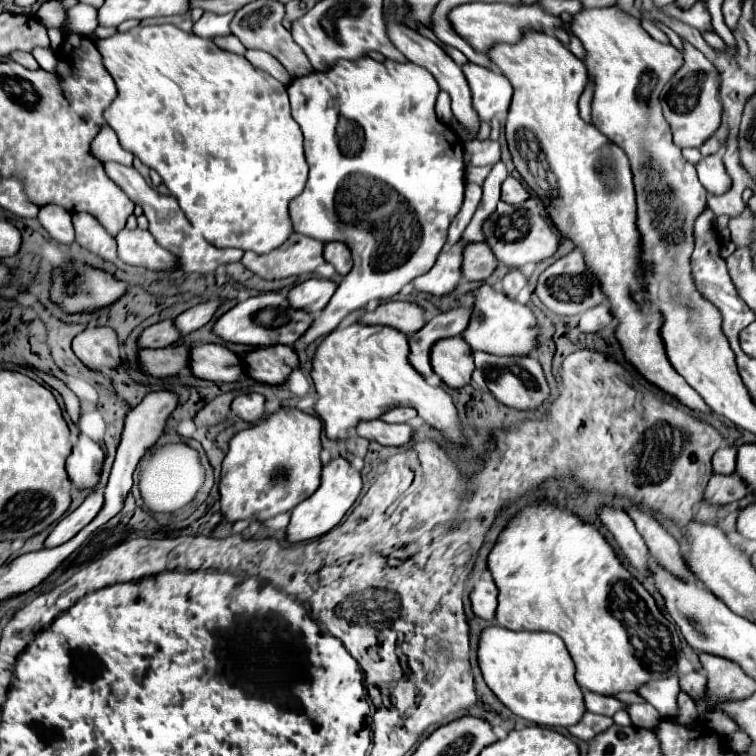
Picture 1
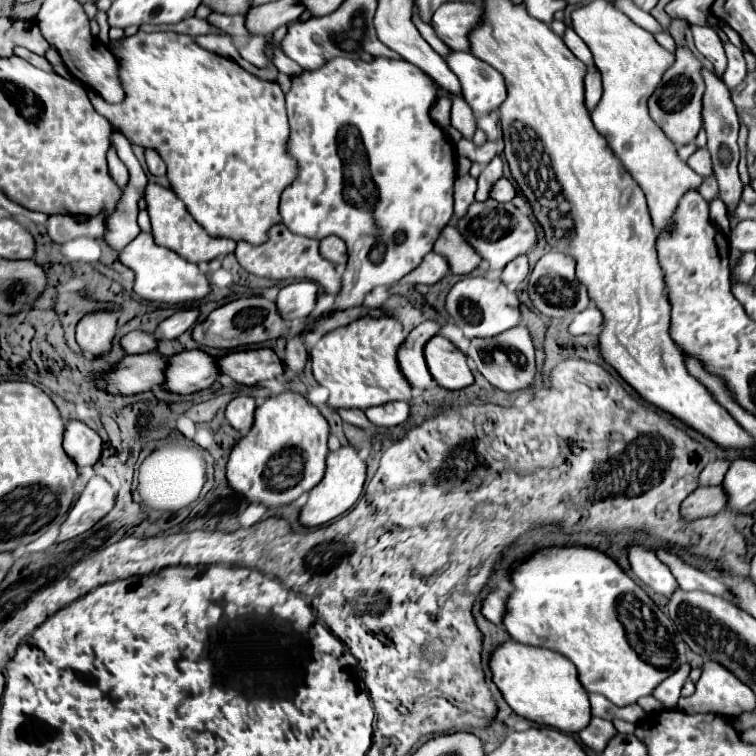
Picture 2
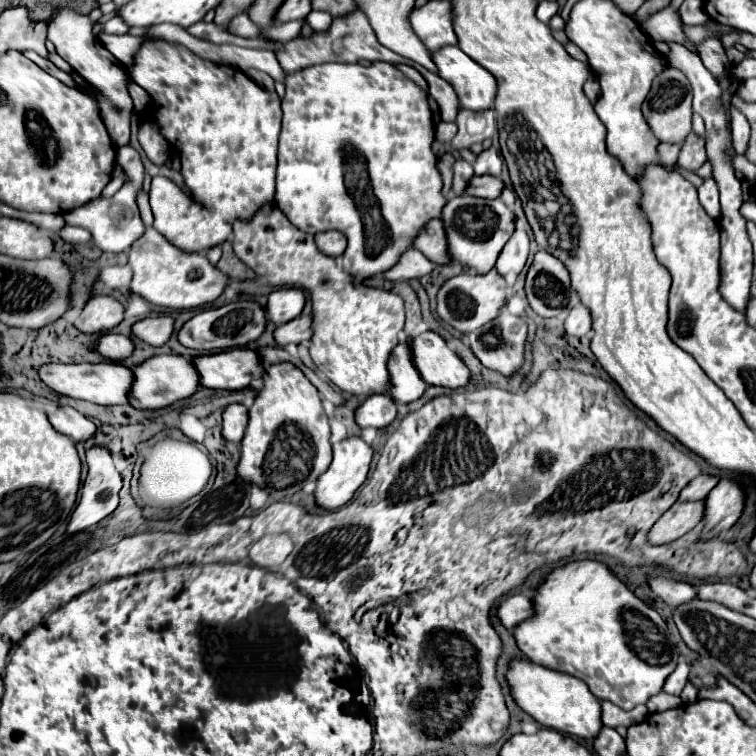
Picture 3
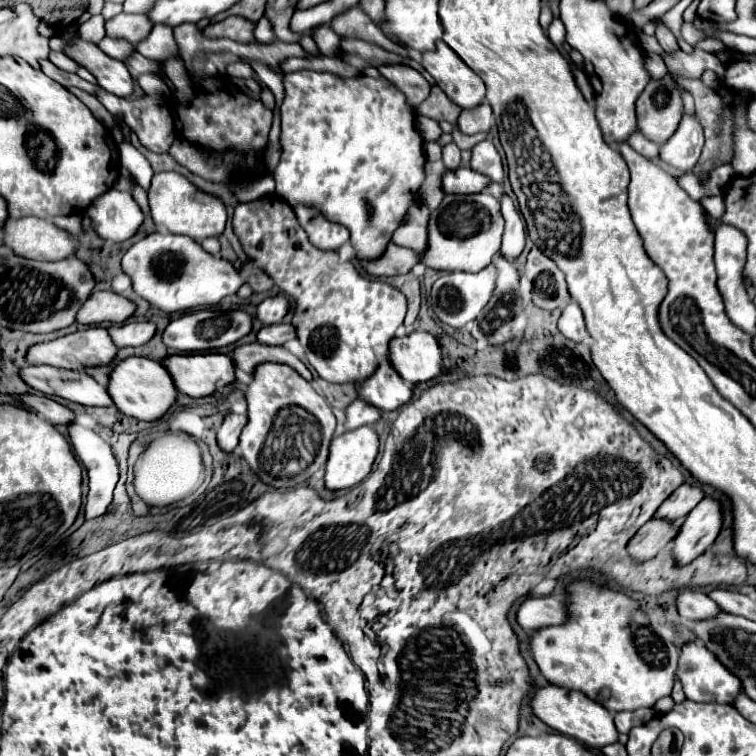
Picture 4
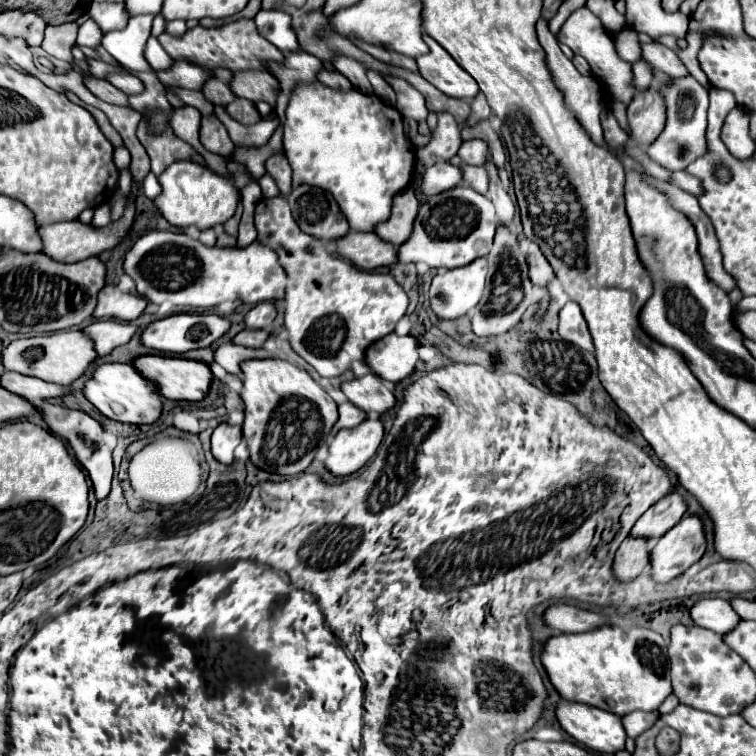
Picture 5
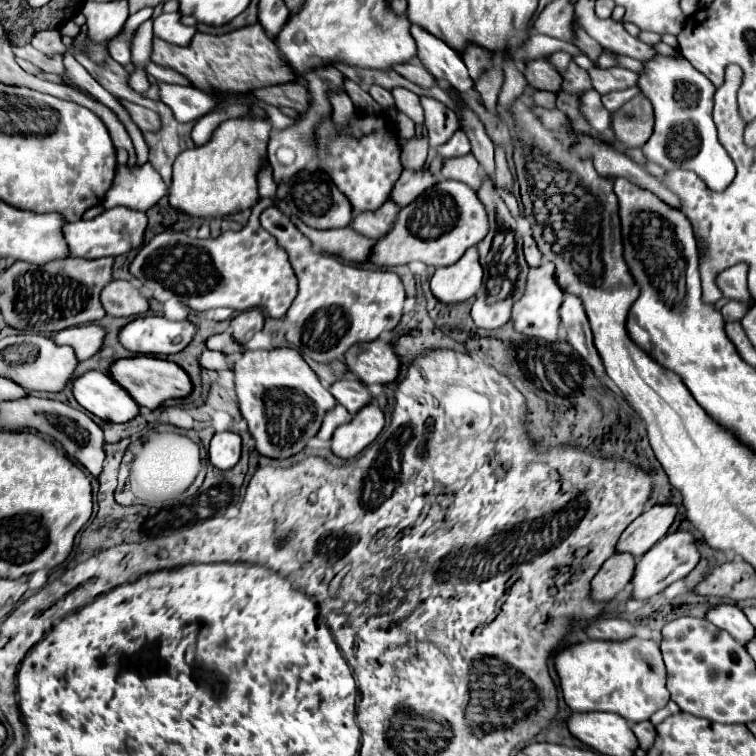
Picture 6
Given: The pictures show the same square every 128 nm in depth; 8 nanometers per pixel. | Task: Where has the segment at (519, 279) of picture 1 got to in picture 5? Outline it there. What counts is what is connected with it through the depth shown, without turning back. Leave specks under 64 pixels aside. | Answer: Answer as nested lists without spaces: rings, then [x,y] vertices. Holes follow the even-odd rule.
[[[488,164],[486,170],[488,170],[488,174],[490,174],[490,190],[488,190],[486,196],[494,202],[496,214],[498,214],[498,218],[500,218],[500,224],[502,224],[502,226],[510,226],[512,220],[514,220],[516,208],[514,208],[514,204],[512,204],[508,192],[502,188],[500,178],[498,178],[498,174],[496,174],[496,168],[494,168],[492,164]]]

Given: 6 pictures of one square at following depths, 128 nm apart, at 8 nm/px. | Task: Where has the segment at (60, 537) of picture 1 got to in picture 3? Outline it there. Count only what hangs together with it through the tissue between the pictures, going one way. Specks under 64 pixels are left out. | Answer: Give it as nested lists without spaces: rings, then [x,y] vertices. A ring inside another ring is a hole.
[[[92,448],[92,450],[86,452],[86,456],[88,456],[88,468],[90,470],[88,470],[88,476],[86,476],[84,486],[82,486],[80,502],[78,502],[70,522],[66,526],[68,534],[76,534],[76,532],[82,532],[82,530],[98,524],[100,520],[110,516],[118,506],[118,492],[122,488],[122,478],[114,468],[114,460],[112,460],[110,452],[104,450],[104,448]]]

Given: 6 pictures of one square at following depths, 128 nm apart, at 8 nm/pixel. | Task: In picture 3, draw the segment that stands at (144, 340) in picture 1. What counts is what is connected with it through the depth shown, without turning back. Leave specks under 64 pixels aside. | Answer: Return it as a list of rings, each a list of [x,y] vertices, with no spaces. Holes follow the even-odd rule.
[[[104,334],[96,348],[104,358],[112,362],[122,362],[128,356],[132,356],[134,342],[130,336],[124,336],[124,334]]]

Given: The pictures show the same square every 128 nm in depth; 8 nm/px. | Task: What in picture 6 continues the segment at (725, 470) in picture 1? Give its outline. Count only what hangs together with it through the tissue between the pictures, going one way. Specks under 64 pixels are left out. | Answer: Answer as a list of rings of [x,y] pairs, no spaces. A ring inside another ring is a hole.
[[[656,504],[644,510],[620,536],[616,552],[630,552],[634,556],[642,556],[650,550],[660,538],[666,536],[668,528],[676,518],[678,508],[674,504]]]

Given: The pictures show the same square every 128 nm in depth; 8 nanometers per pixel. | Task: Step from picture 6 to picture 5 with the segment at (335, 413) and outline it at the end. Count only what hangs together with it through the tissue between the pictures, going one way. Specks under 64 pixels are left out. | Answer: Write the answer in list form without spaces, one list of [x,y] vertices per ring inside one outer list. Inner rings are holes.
[[[344,402],[344,404],[340,404],[338,406],[338,412],[340,412],[340,418],[338,418],[338,422],[334,424],[334,434],[338,432],[338,430],[344,430],[344,428],[354,428],[354,426],[358,426],[362,420],[366,420],[366,412],[364,410],[360,410],[360,408],[356,408],[352,402]]]

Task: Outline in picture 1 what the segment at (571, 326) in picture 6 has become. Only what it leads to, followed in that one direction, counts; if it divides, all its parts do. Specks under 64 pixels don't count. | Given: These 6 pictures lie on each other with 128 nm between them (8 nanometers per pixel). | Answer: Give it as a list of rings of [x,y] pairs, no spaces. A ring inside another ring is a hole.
[[[604,300],[604,304],[598,304],[596,308],[584,312],[578,326],[582,332],[598,332],[604,326],[608,326],[612,320],[614,320],[614,316],[610,312],[610,304],[608,304],[608,300]]]

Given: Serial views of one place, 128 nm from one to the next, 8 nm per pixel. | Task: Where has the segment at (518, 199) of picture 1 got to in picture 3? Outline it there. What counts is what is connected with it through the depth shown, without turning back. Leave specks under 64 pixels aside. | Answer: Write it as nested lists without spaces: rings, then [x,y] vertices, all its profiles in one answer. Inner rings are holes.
[[[474,176],[468,184],[468,194],[480,198],[500,198],[504,190],[504,182],[492,176]]]

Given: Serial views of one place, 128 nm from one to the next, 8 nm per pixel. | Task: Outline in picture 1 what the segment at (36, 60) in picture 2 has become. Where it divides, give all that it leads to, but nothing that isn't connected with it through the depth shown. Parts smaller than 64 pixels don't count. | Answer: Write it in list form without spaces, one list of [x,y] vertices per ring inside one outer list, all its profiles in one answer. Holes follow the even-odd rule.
[[[12,52],[10,58],[12,58],[14,62],[18,62],[18,64],[22,64],[22,66],[28,68],[28,70],[38,70],[38,68],[40,68],[38,62],[34,60],[34,56],[32,56],[30,52]]]

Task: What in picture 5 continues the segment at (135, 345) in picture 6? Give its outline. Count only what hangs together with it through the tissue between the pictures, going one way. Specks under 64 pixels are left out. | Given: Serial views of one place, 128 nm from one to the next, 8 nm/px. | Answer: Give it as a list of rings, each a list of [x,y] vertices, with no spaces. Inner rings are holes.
[[[174,314],[164,320],[152,322],[144,334],[142,342],[144,346],[160,352],[172,352],[172,354],[184,354],[188,350],[198,350],[198,348],[208,348],[212,342],[222,338],[230,330],[230,320],[218,314]]]

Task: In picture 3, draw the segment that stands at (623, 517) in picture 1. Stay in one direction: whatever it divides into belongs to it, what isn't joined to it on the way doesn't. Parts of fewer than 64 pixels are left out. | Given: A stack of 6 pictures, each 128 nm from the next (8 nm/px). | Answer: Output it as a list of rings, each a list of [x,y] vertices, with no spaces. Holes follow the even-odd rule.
[[[654,576],[654,578],[648,578],[648,584],[652,592],[672,608],[696,598],[696,590],[692,588],[692,584],[684,580],[674,580],[670,576]]]

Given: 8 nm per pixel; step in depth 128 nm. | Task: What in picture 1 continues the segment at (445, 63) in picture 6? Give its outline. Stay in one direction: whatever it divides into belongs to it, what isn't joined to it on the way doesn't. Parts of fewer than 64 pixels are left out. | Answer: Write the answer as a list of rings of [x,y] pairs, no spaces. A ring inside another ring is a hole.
[[[472,62],[462,66],[462,70],[470,84],[474,110],[478,112],[480,120],[490,122],[494,116],[508,112],[512,100],[512,86],[502,72],[482,68]]]

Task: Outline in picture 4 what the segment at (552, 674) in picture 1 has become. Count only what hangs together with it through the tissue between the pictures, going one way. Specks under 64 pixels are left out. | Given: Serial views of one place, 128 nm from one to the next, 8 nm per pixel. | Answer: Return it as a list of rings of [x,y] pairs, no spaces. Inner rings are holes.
[[[546,684],[544,688],[536,690],[530,698],[530,706],[532,712],[550,728],[554,728],[560,734],[572,736],[576,740],[580,740],[586,746],[594,746],[594,748],[602,748],[606,744],[612,744],[618,740],[618,732],[614,726],[614,718],[612,714],[596,704],[594,700],[588,700],[588,696],[584,696],[582,692],[572,692],[568,688],[560,688],[556,684]]]

